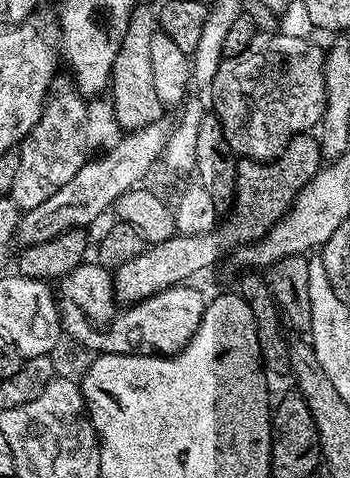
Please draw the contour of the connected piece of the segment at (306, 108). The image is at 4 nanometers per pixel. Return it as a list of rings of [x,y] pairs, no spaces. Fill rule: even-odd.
[[[271,30],[271,32],[259,31],[254,35],[252,42],[243,52],[235,56],[227,56],[223,59],[222,65],[216,70],[214,81],[208,85],[208,92],[210,92],[211,98],[214,99],[214,108],[212,108],[213,115],[218,117],[220,126],[224,130],[225,147],[229,149],[235,157],[257,160],[259,162],[275,160],[293,136],[309,133],[311,130],[317,129],[319,125],[321,125],[322,116],[326,113],[326,87],[320,86],[320,78],[324,78],[324,70],[322,69],[324,52],[323,49],[318,49],[314,43],[315,41],[313,39],[288,38],[288,34],[277,30]]]

